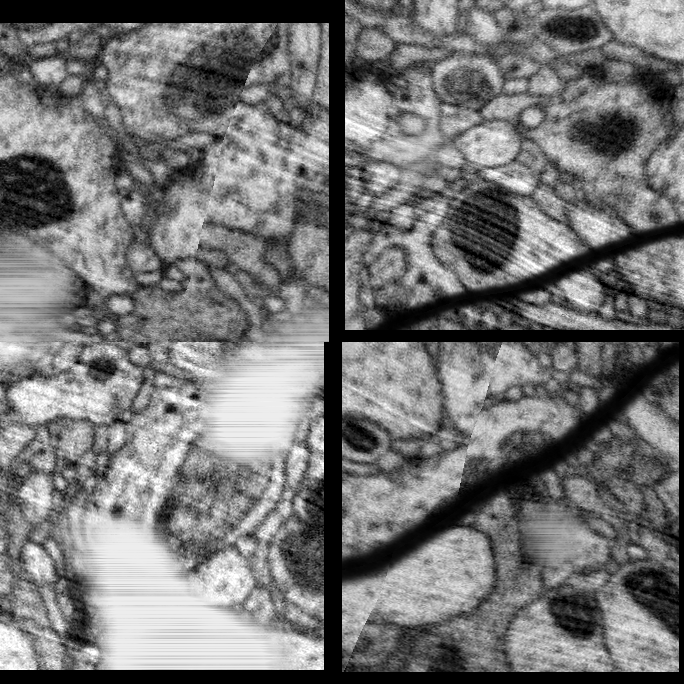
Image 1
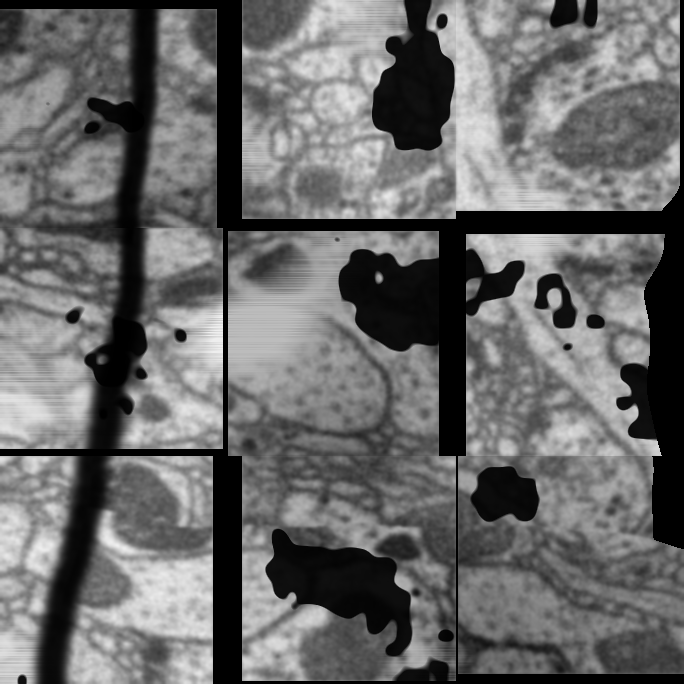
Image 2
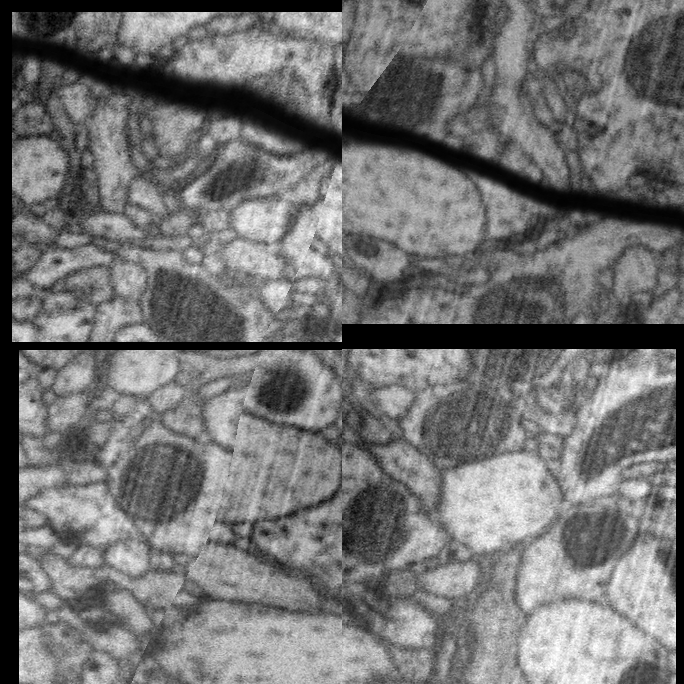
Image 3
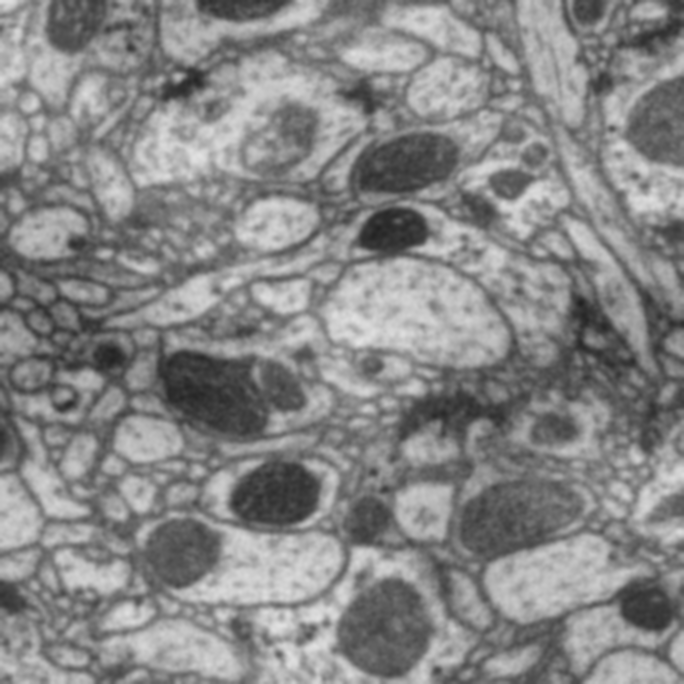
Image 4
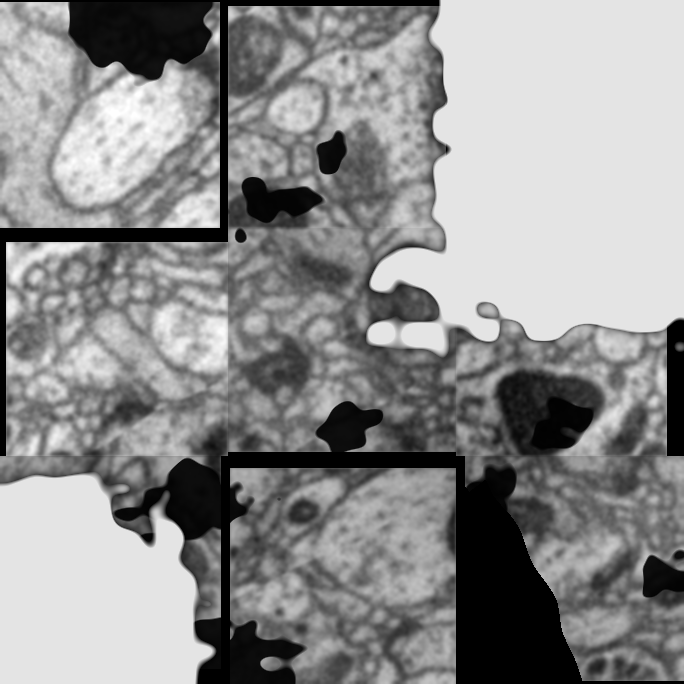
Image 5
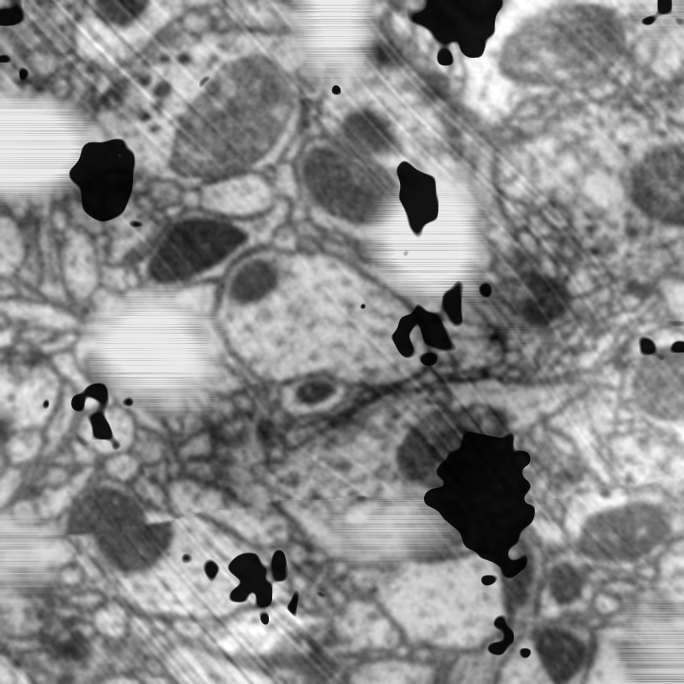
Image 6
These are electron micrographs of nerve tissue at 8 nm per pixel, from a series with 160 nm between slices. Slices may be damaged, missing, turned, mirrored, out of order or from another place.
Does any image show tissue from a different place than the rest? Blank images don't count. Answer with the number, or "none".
none

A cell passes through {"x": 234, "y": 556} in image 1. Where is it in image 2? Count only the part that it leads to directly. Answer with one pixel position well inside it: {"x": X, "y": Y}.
{"x": 151, "y": 245}

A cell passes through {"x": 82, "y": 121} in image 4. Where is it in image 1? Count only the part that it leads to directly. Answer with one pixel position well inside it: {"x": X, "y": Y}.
{"x": 35, "y": 499}

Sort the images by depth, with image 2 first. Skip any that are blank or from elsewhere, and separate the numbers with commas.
2, 4, 3, 6, 1, 5

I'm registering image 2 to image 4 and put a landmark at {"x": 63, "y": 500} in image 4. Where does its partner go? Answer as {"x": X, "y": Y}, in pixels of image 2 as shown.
{"x": 47, "y": 532}

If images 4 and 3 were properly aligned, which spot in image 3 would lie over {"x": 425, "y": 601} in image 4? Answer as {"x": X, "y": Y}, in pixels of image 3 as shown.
{"x": 415, "y": 494}

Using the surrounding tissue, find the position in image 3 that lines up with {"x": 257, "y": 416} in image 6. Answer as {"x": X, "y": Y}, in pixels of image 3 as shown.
{"x": 333, "y": 297}

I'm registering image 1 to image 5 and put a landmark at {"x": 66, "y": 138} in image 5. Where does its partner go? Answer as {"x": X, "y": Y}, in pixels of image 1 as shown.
{"x": 425, "y": 613}

